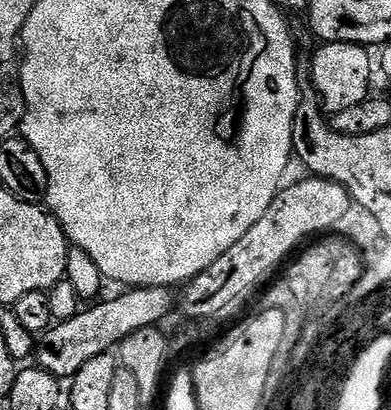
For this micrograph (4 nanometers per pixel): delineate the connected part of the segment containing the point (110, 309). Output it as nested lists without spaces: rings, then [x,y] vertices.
[[[141,286],[127,288],[119,293],[123,294],[116,298],[104,297],[80,309],[79,313],[69,320],[55,322],[51,329],[38,335],[34,365],[48,370],[54,378],[70,380],[77,372],[81,372],[81,364],[89,364],[93,356],[114,351],[119,343],[125,340],[125,336],[141,328],[159,326],[162,318],[169,317],[171,309],[174,306],[176,309],[177,306],[176,291],[169,286]]]

